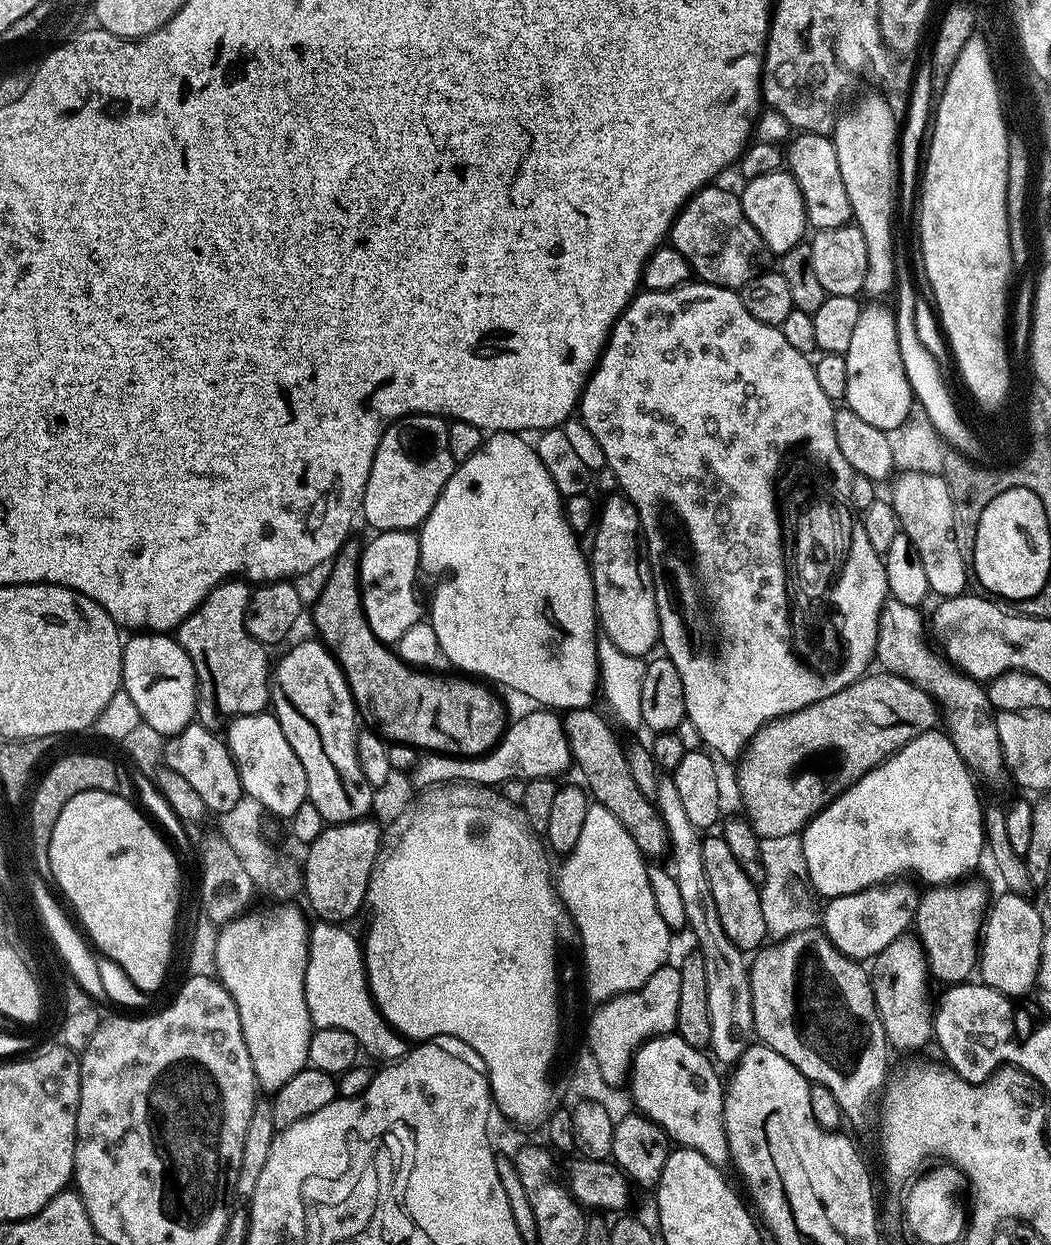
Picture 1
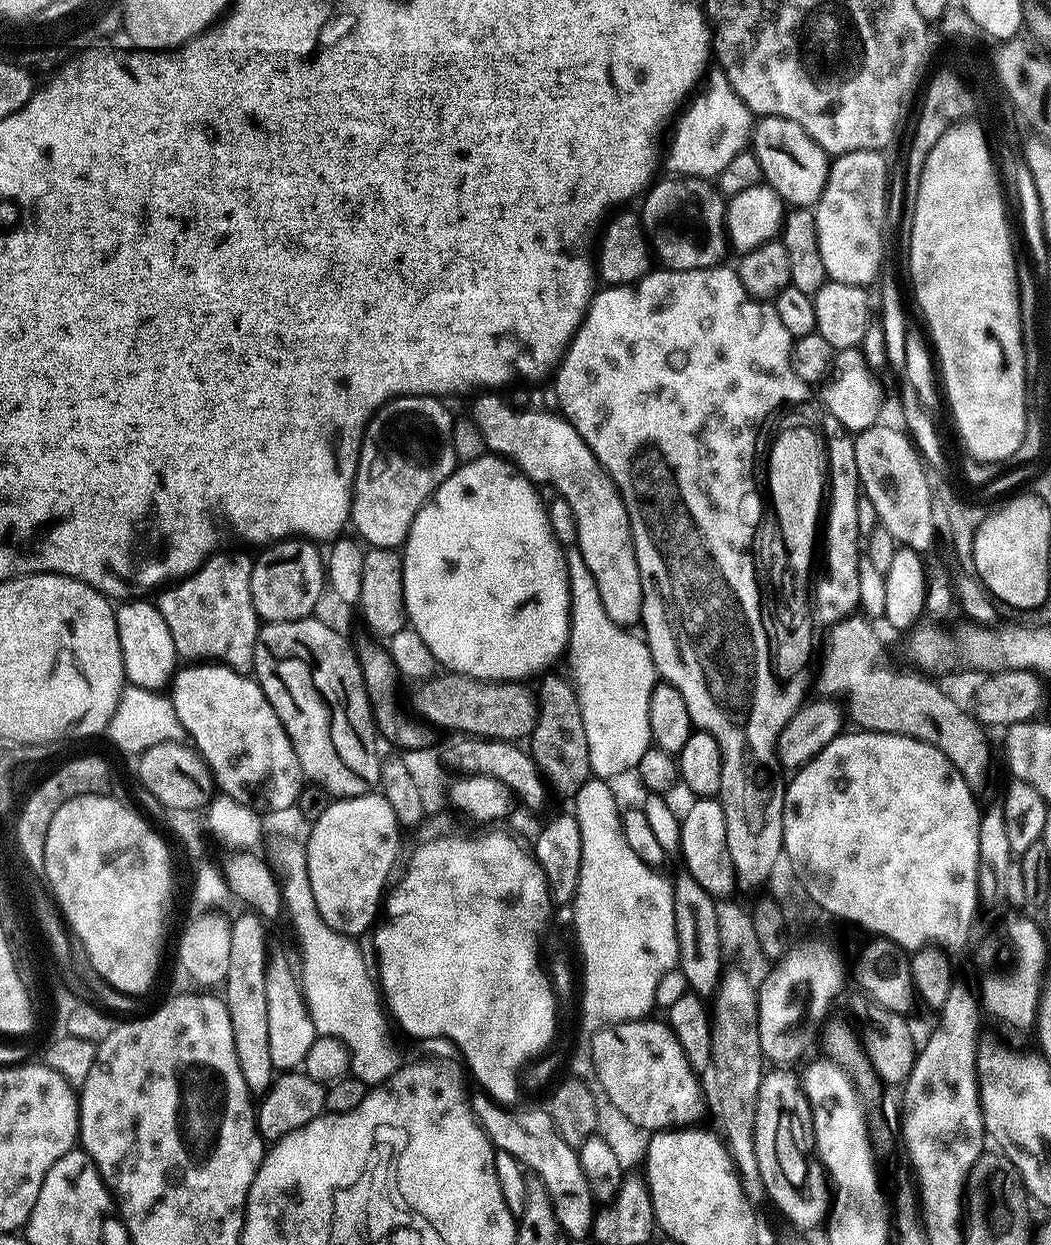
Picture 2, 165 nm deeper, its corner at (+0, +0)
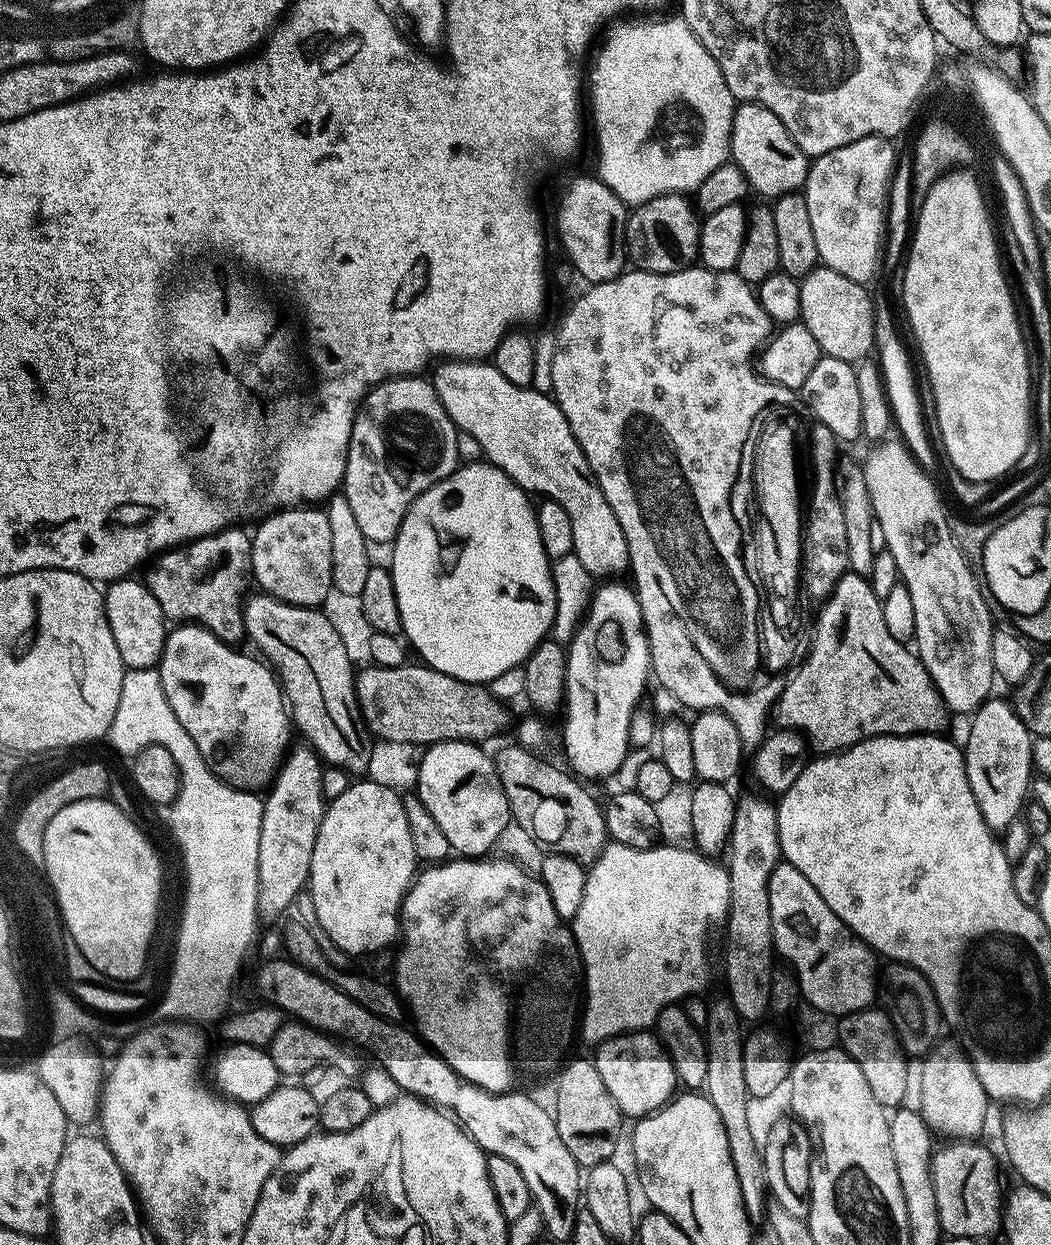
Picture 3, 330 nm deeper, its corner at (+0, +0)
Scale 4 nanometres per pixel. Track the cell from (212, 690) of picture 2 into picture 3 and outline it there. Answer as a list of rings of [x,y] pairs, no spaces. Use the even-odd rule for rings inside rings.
[[[184,622],[173,628],[176,629],[173,632],[171,629],[165,635],[164,652],[160,655],[158,665],[162,690],[166,694],[166,702],[170,702],[170,710],[174,710],[178,722],[186,726],[186,734],[190,734],[192,747],[199,759],[201,756],[208,763],[210,771],[225,784],[254,793],[259,793],[260,788],[267,789],[276,779],[290,748],[288,739],[292,732],[294,734],[290,712],[275,671],[255,655],[252,657],[244,652],[236,652],[240,650],[225,644],[201,624]]]

